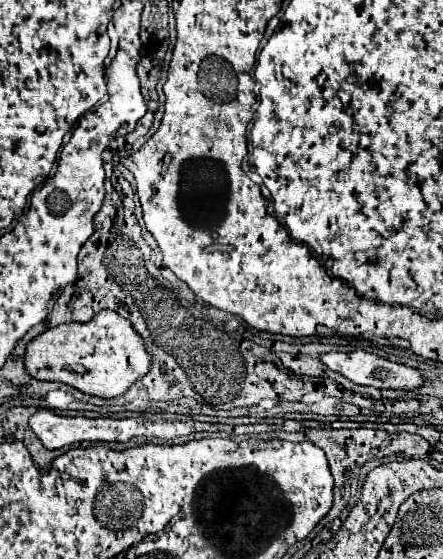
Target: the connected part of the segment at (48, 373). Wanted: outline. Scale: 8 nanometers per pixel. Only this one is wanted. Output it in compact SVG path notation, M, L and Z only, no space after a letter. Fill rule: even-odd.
M103 310L91 322L85 322L85 324L69 322L69 324L49 328L43 334L35 336L27 344L23 364L25 364L25 372L35 380L61 382L61 384L67 384L67 386L71 386L71 388L75 388L75 390L79 390L83 394L89 394L89 396L113 398L113 396L121 396L123 392L127 392L127 388L133 382L137 382L141 376L147 374L147 370L149 370L149 354L143 348L141 336L133 330L133 326L127 320L123 320L117 312Z

